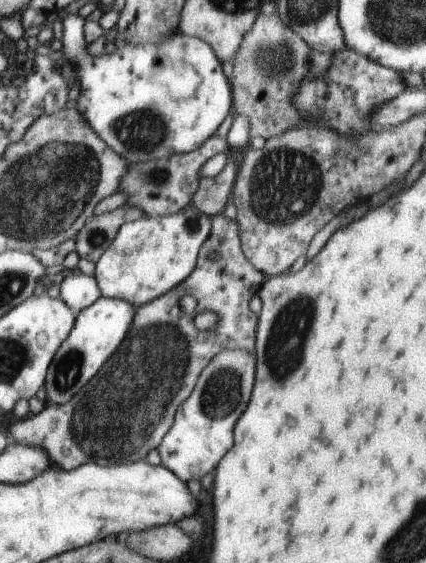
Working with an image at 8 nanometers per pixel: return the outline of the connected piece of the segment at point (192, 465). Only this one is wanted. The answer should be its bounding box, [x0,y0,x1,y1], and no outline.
[157,348,255,482]

